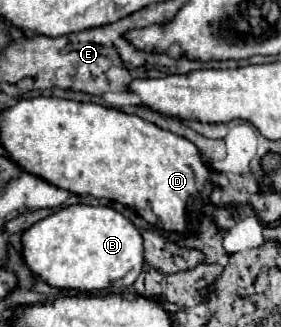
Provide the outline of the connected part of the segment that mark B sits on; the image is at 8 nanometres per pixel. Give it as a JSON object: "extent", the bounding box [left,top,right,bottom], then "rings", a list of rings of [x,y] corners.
{"extent":[21,204,143,290],"rings":[[[73,204],[35,222],[21,234],[21,256],[27,268],[59,290],[129,288],[143,268],[143,240],[123,214],[109,206]]]}

